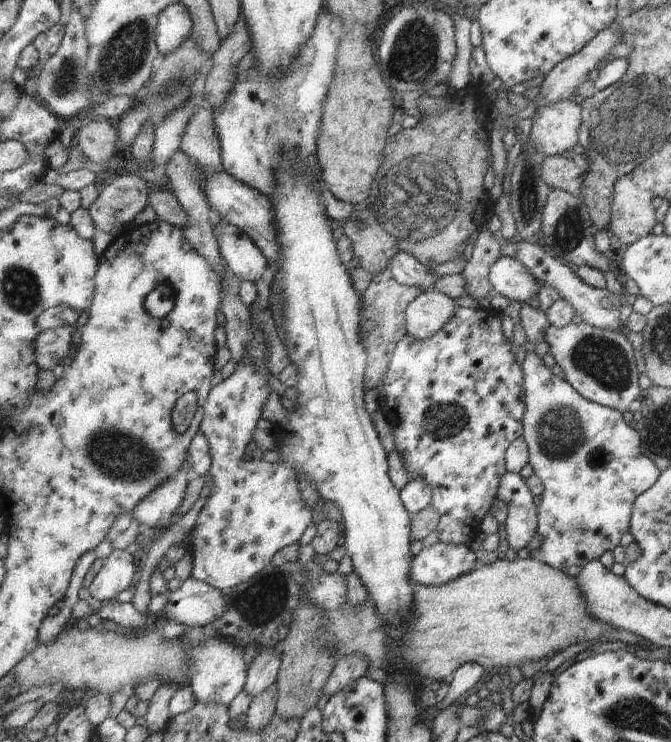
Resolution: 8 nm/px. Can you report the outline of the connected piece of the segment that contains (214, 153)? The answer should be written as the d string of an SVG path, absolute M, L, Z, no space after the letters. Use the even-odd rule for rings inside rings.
M210 106L199 108L191 116L179 148L201 167L224 171L221 141Z

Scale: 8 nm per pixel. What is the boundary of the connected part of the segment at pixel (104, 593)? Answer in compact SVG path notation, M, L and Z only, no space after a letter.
M114 549L95 577L89 590L99 600L115 600L117 594L129 590L135 582L136 560L125 550Z

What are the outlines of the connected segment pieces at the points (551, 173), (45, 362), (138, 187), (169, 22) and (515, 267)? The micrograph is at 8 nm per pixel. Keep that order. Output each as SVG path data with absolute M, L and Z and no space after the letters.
M553 155L545 157L543 161L541 178L551 189L561 189L573 196L580 197L582 176L579 168L569 158Z
M60 326L56 329L45 329L39 333L35 341L37 364L45 370L53 370L62 364L63 359L72 356L75 346L71 331L73 326Z
M121 174L113 179L88 209L94 226L111 233L117 226L133 222L147 208L149 187L135 174Z
M183 3L171 4L161 11L156 30L156 42L160 54L167 56L187 42L193 34L193 21Z
M503 257L493 264L489 278L495 292L521 305L538 298L539 291L544 287L515 257Z

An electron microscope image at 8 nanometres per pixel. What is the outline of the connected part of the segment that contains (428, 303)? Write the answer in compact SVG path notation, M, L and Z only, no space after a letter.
M426 290L415 298L407 312L407 333L417 340L433 338L445 328L445 324L455 316L457 308L465 302L441 294L439 290Z

